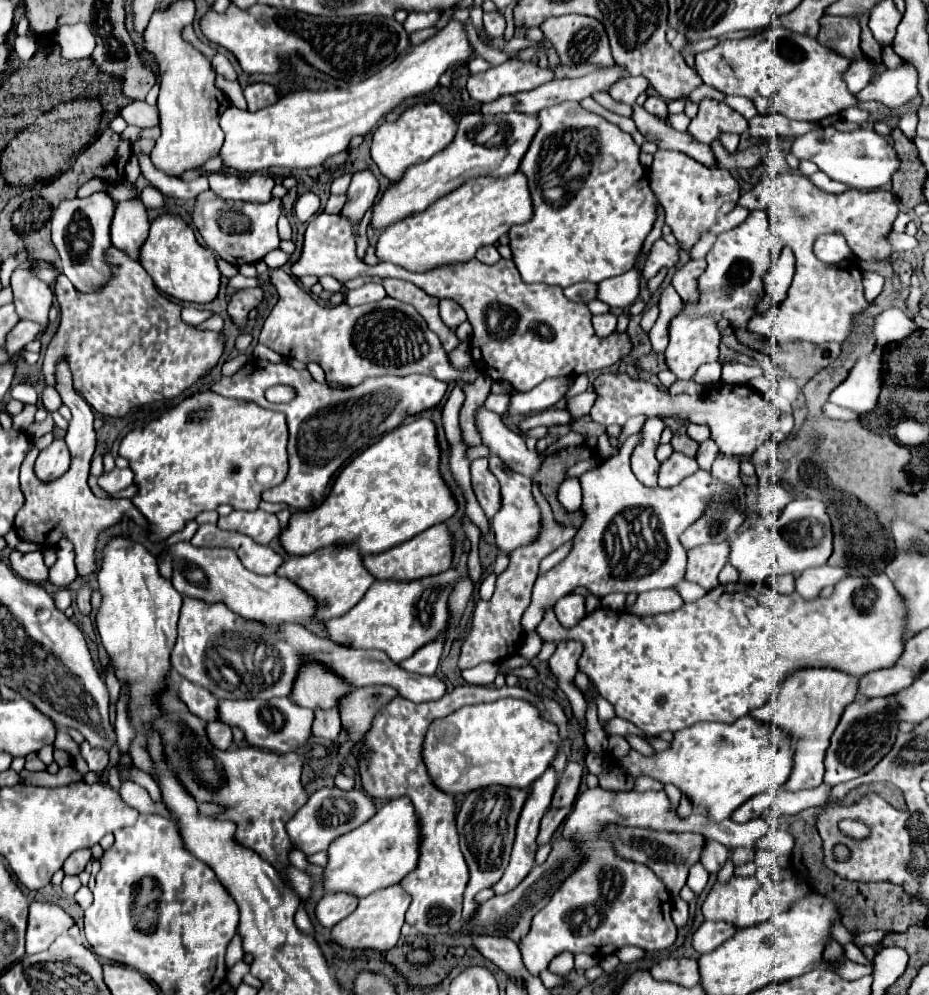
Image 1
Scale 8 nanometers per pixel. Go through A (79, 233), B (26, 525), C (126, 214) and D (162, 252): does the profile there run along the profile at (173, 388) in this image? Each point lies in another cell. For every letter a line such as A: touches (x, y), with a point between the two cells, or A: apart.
A: touches (96, 291)
B: touches (72, 385)
C: touches (125, 253)
D: touches (154, 283)

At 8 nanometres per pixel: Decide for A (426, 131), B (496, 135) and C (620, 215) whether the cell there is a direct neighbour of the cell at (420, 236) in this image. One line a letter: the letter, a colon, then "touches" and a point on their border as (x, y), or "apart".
A: apart
B: touches (451, 192)
C: touches (531, 199)

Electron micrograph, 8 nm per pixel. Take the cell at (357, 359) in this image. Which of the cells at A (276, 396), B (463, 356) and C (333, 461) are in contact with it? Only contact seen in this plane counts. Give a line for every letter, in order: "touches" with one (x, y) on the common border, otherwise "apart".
A: apart
B: touches (456, 367)
C: touches (388, 375)

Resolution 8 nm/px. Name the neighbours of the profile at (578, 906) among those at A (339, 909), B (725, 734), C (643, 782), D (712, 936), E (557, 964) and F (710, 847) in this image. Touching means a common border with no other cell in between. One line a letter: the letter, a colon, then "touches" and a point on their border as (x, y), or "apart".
A: apart
B: touches (710, 817)
C: touches (647, 790)
D: apart
E: touches (559, 954)
F: touches (717, 841)

